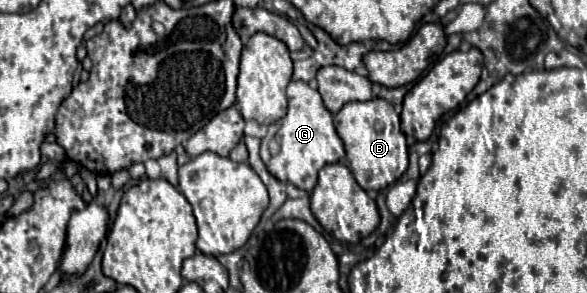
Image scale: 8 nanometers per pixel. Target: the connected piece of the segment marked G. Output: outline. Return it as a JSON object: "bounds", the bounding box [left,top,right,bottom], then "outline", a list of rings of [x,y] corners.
{"bounds":[260,81,346,193],"outline":[[[290,81],[286,95],[288,95],[288,113],[284,119],[278,121],[278,124],[268,127],[267,135],[262,139],[260,157],[266,169],[274,177],[278,177],[278,181],[288,181],[298,189],[312,193],[318,181],[318,171],[324,165],[338,163],[340,159],[344,159],[346,151],[342,139],[334,129],[332,115],[324,107],[322,97],[314,87],[310,87],[304,81]]]}

